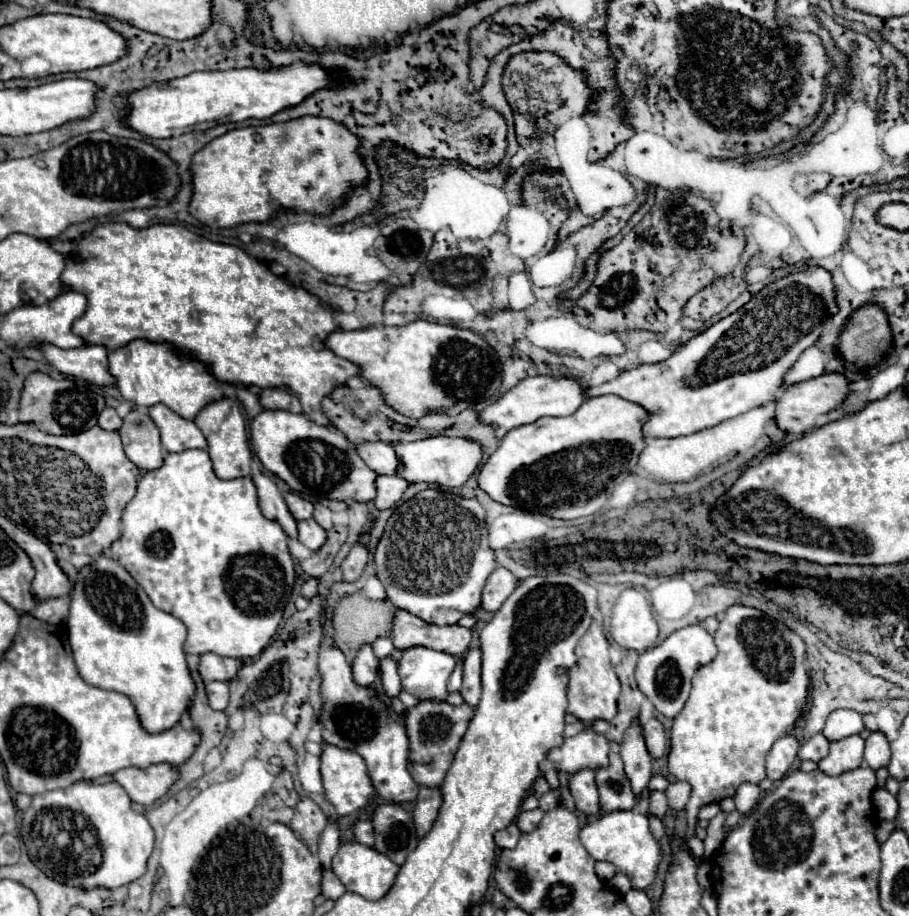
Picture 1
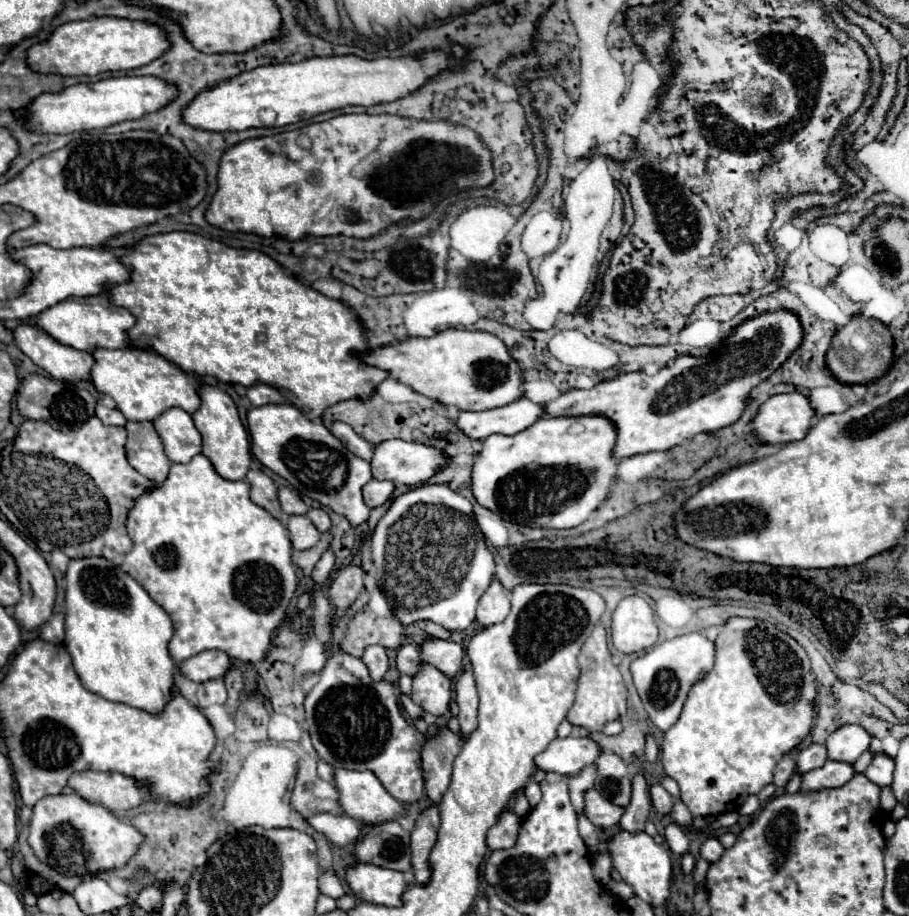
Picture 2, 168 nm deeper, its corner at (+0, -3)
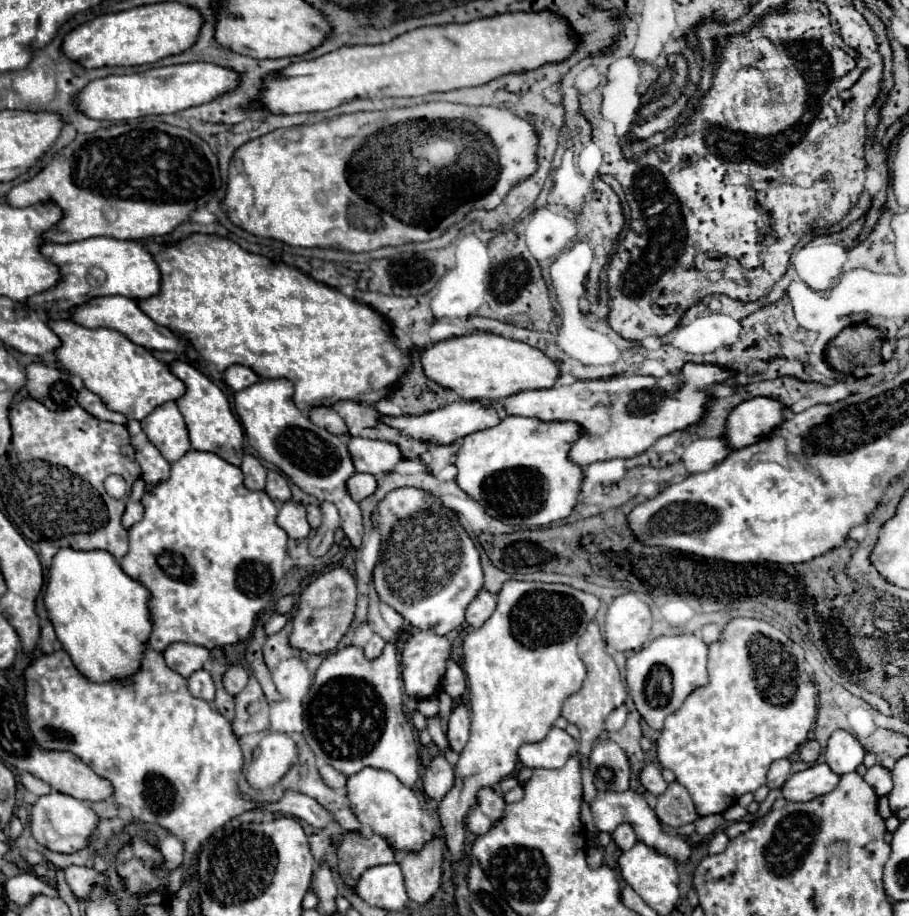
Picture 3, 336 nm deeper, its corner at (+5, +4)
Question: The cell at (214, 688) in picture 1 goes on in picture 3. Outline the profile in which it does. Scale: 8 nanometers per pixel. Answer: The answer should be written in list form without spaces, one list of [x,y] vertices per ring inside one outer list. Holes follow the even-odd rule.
[[[200,669],[188,677],[188,689],[198,699],[204,699],[204,701],[214,699],[214,683],[210,679],[210,673],[204,669]]]

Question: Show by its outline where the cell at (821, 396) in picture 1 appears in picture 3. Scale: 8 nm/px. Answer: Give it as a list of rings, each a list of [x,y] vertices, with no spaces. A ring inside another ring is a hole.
[[[770,397],[744,401],[726,417],[724,441],[730,449],[744,449],[770,435],[782,423],[782,403]]]

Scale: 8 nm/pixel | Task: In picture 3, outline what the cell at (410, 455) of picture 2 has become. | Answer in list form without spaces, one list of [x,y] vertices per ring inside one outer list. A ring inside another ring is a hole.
[[[362,437],[348,441],[348,453],[354,461],[354,469],[370,475],[392,471],[392,467],[402,459],[402,453],[398,453],[396,445],[384,441],[366,441]]]

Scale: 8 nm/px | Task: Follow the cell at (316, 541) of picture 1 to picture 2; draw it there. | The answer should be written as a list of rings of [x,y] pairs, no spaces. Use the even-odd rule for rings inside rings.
[[[291,516],[287,520],[287,530],[295,550],[309,550],[319,542],[319,530],[313,526],[309,516]]]

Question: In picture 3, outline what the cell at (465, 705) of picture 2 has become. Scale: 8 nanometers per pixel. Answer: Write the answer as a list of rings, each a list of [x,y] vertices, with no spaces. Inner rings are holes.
[[[458,705],[454,707],[450,719],[448,719],[448,743],[450,749],[456,753],[462,753],[462,749],[468,743],[468,733],[470,733],[470,711],[466,705]]]

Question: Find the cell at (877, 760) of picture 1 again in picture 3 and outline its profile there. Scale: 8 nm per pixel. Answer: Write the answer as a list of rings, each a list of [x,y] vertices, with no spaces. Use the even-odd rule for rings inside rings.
[[[874,765],[866,771],[864,775],[864,781],[876,791],[878,797],[882,795],[888,795],[892,791],[892,779],[890,779],[890,773],[882,767],[882,765]]]

